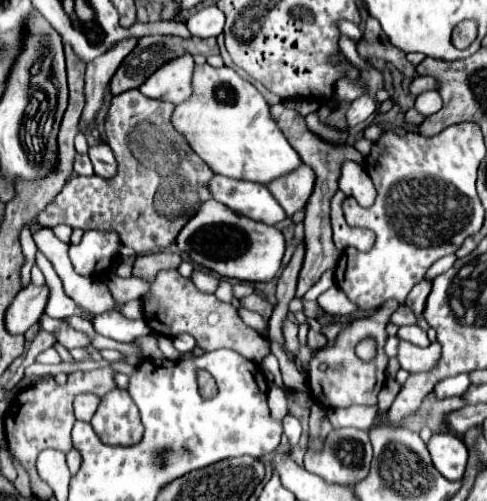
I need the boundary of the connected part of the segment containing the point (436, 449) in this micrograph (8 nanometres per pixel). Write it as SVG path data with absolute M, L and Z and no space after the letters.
M436 433L428 441L428 451L434 467L448 481L458 481L464 477L468 449L460 437L456 437L454 433Z

